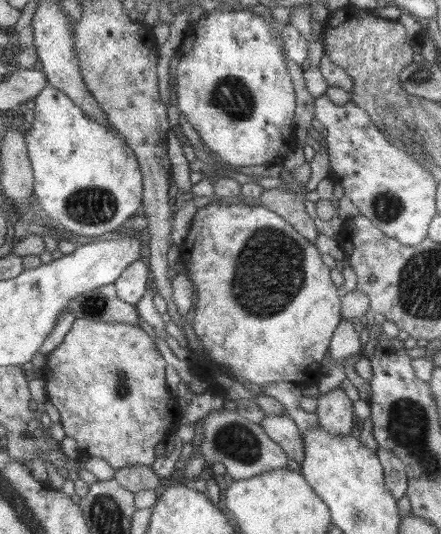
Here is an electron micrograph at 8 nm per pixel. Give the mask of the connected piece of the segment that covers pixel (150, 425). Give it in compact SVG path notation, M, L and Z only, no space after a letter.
M76 318L62 344L46 358L42 377L46 384L47 401L58 409L65 434L75 439L78 447L92 459L100 457L114 469L151 466L156 459L154 447L173 434L181 423L183 403L166 385L166 360L140 325Z

